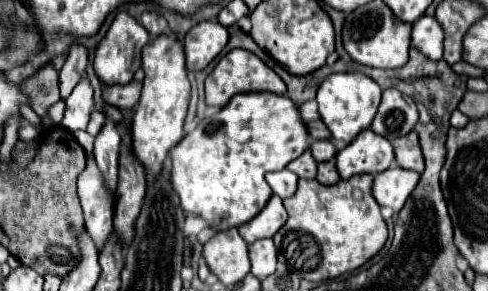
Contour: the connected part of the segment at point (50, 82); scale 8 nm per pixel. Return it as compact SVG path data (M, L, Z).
M47 64L35 76L25 80L21 86L23 86L23 92L31 96L31 108L41 116L43 128L49 130L53 126L53 120L49 118L47 112L55 102L59 102L59 82L57 82L55 68Z

